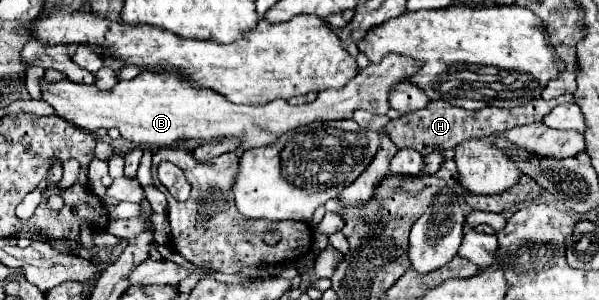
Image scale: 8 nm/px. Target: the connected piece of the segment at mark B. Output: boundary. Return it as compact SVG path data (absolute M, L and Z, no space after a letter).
M388 53L384 55L378 63L370 63L366 69L362 69L356 79L352 79L346 87L342 89L326 89L320 91L318 97L312 103L304 105L290 105L286 99L270 101L268 105L236 105L228 101L224 95L204 89L202 85L192 85L184 75L180 73L168 73L168 71L142 71L130 81L120 81L114 89L110 91L100 91L96 85L78 85L68 79L44 85L42 81L42 99L50 103L56 109L56 115L74 123L80 129L86 131L96 131L100 127L110 129L116 127L120 135L130 141L136 147L170 147L178 141L210 141L210 139L240 139L240 149L252 149L260 145L272 145L280 135L284 135L290 129L296 129L300 125L310 125L316 121L334 121L334 119L352 119L356 109L366 109L374 115L386 115L388 113L388 93L392 91L394 83L408 81L414 73L420 71L418 61L410 61L410 57L398 55L398 53Z

